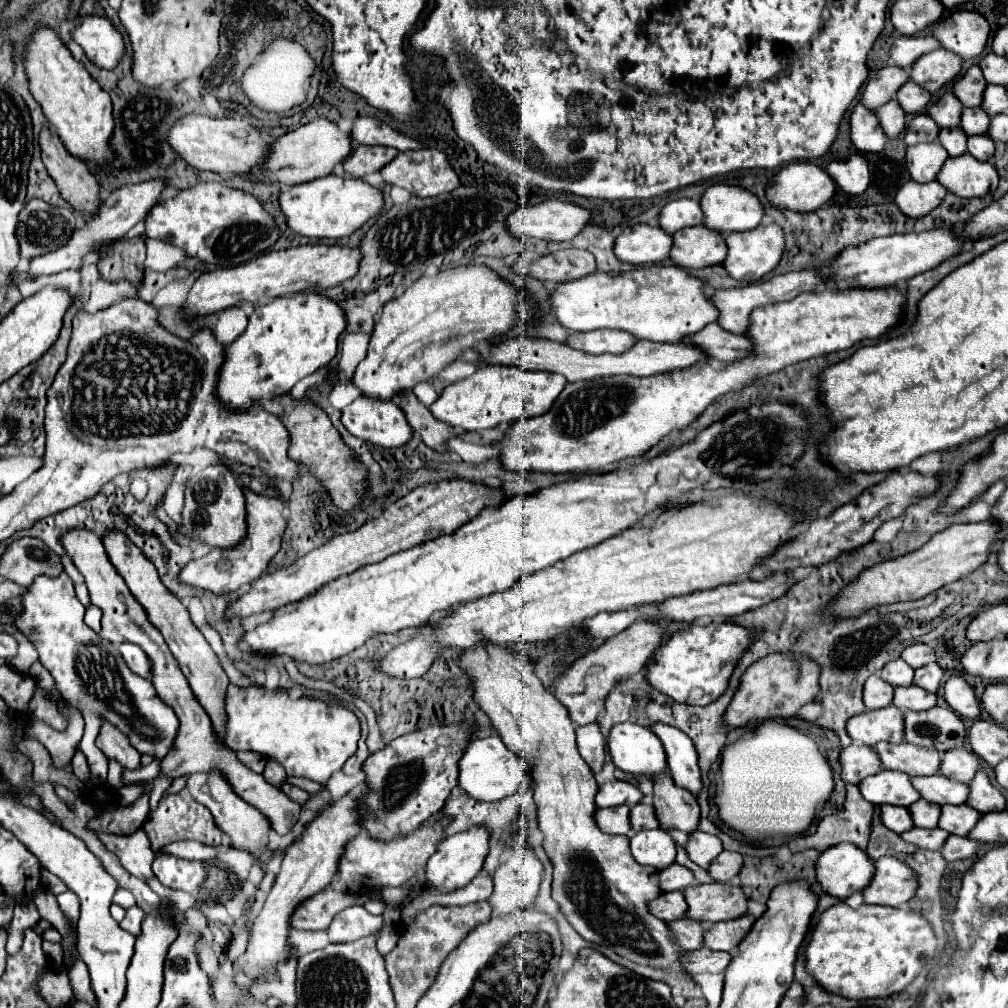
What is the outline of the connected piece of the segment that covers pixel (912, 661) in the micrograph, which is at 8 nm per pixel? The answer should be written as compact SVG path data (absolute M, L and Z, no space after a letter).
M911 644L911 646L907 646L901 652L901 658L913 668L921 668L921 666L927 666L927 664L937 660L935 658L935 650L929 648L927 644Z

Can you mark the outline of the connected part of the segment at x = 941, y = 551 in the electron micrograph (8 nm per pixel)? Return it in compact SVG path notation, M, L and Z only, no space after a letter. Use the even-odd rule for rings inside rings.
M991 518L975 524L953 524L947 530L937 532L923 548L865 570L859 576L859 580L853 582L853 586L845 586L845 590L841 590L839 600L835 600L835 604L829 606L827 612L839 618L849 618L849 616L859 616L861 612L877 604L917 600L949 582L967 576L969 572L985 564L993 546L1001 542L999 534L1001 528L997 528L997 522Z

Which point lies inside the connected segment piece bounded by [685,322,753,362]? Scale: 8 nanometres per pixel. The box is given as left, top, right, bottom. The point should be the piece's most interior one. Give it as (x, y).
(720, 343)

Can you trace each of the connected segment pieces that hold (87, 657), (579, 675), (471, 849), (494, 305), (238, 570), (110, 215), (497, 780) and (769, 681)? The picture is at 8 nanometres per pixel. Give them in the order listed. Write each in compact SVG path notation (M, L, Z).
M65 572L57 578L39 576L23 600L25 612L15 620L15 624L39 650L39 662L55 678L59 694L83 714L85 734L79 742L79 750L87 756L93 782L104 784L107 780L108 759L95 746L95 738L99 736L103 722L127 726L131 742L141 742L141 754L165 758L173 744L173 736L177 734L175 712L161 702L149 680L127 668L121 652L109 640L103 640L85 624L85 608L79 602L69 576Z
M635 620L625 632L619 632L617 636L605 640L587 656L577 658L571 668L555 678L555 698L569 710L569 716L575 724L583 726L593 720L597 720L599 710L605 706L605 696L615 686L615 682L623 676L631 678L639 672L639 668L647 662L647 658L653 656L657 646L663 642L663 636L667 632L665 620Z
M471 826L469 830L461 834L443 838L437 844L437 852L427 862L427 868L425 868L427 886L449 892L449 890L465 886L471 878L475 878L483 866L485 856L489 854L489 836L491 836L491 830L487 826Z
M485 264L447 268L433 278L419 278L405 290L401 298L395 298L383 306L381 320L375 324L375 330L371 334L367 358L357 366L353 384L367 398L391 400L397 394L413 390L421 382L437 378L441 370L459 358L459 352L473 350L479 342L491 342L497 332L509 332L519 322L531 321L538 310L537 300L529 296L521 298L521 290L513 282L501 278L493 268Z
M243 488L245 500L247 500L247 536L233 548L215 548L205 558L189 562L181 570L181 580L205 590L211 590L215 594L233 594L237 590L243 590L253 580L257 580L269 560L281 550L281 540L287 528L287 520L283 518L283 508L287 504L285 498L277 496L265 496L251 492L251 488Z
M149 180L149 182L141 182L141 184L127 184L123 188L117 188L99 208L97 216L89 218L69 240L69 244L65 244L63 248L59 248L57 252L49 252L45 256L37 256L31 260L29 278L37 278L37 276L51 276L63 270L79 270L81 268L81 258L89 252L93 252L95 248L109 244L113 240L123 238L137 222L145 220L147 214L151 212L151 208L155 204L159 204L163 200L163 188L165 188L165 180Z
M489 736L489 738L471 740L469 748L465 750L465 756L461 758L459 784L469 796L483 802L495 802L495 800L513 796L521 784L531 786L533 778L531 778L529 766L523 764L519 754L507 748L499 736Z
M769 654L747 668L741 678L741 688L733 696L725 722L731 728L745 726L751 720L771 720L775 716L795 716L805 704L813 702L819 694L821 666L805 654Z

